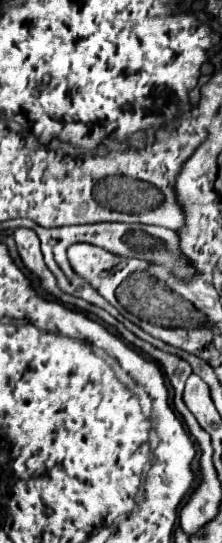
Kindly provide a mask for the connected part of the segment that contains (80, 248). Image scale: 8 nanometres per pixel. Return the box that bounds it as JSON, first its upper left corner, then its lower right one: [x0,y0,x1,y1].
[68,243,156,313]

